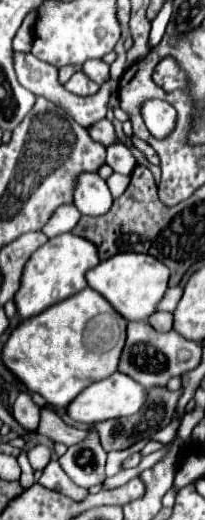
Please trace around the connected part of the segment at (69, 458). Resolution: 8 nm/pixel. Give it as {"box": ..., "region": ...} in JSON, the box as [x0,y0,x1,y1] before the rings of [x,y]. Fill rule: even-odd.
{"box":[58,435,106,489],"region":[[[94,435],[80,445],[72,445],[58,461],[66,475],[80,487],[88,489],[92,485],[104,483],[106,479],[106,451]]]}

